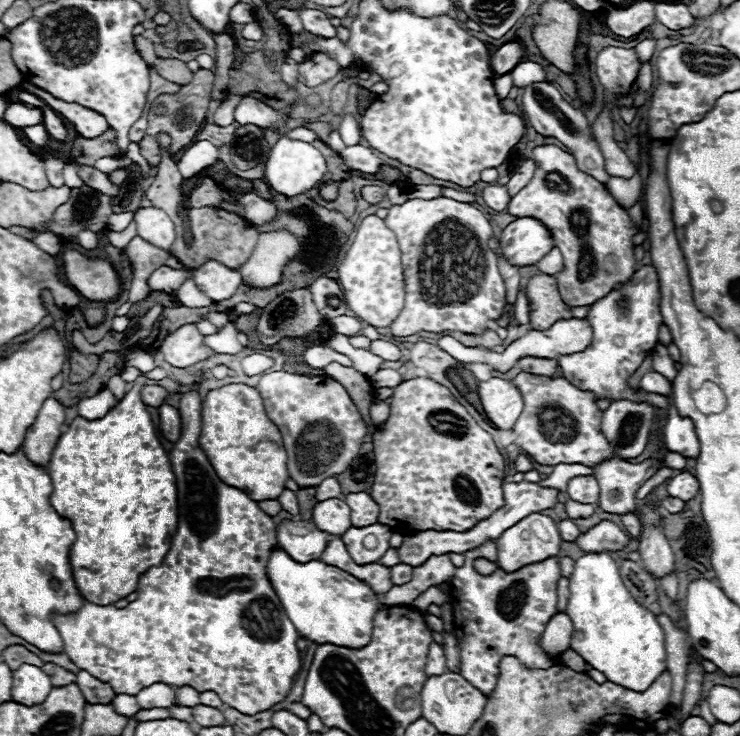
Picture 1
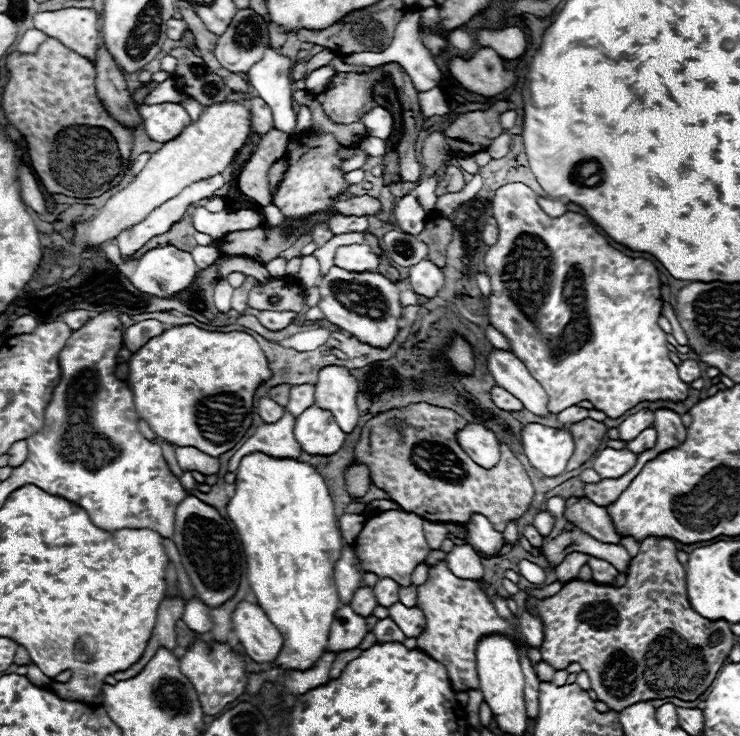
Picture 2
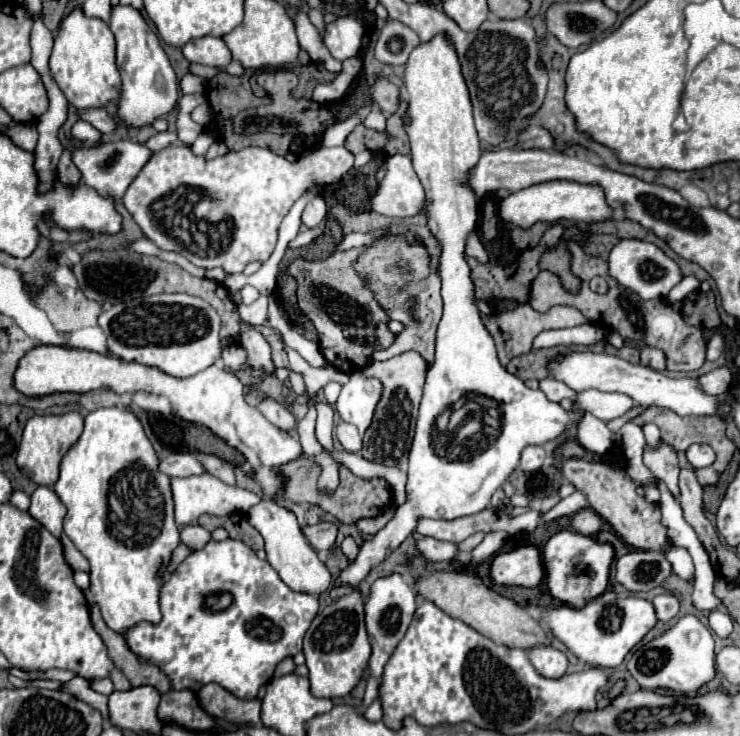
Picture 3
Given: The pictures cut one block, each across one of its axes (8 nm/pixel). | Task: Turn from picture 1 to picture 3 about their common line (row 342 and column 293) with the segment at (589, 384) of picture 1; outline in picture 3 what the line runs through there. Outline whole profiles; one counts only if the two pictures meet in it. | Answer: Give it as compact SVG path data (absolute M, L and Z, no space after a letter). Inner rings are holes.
M232 538L224 542L210 540L202 550L192 552L162 584L158 602L162 620L158 624L144 620L130 628L126 632L128 648L140 658L140 662L158 666L170 678L174 690L188 688L198 692L202 686L214 682L242 700L254 700L260 686L272 678L276 664L302 650L302 638L318 612L318 596L288 588L266 560L260 560L244 542ZM214 592L232 594L232 604L220 612L204 608L204 598Z

